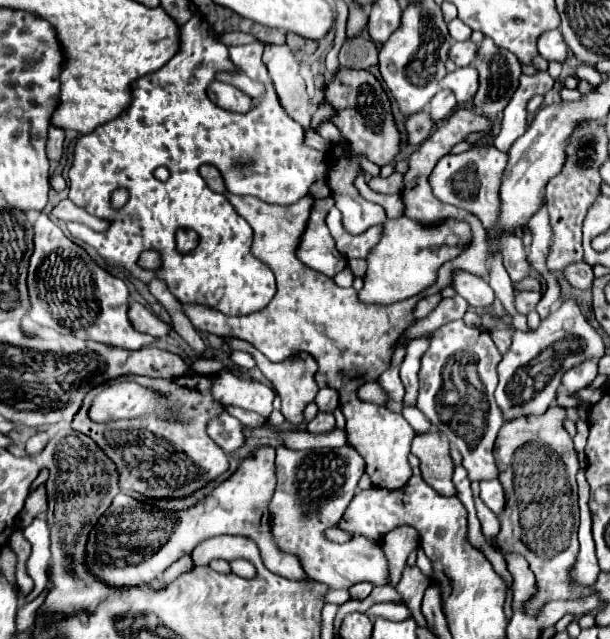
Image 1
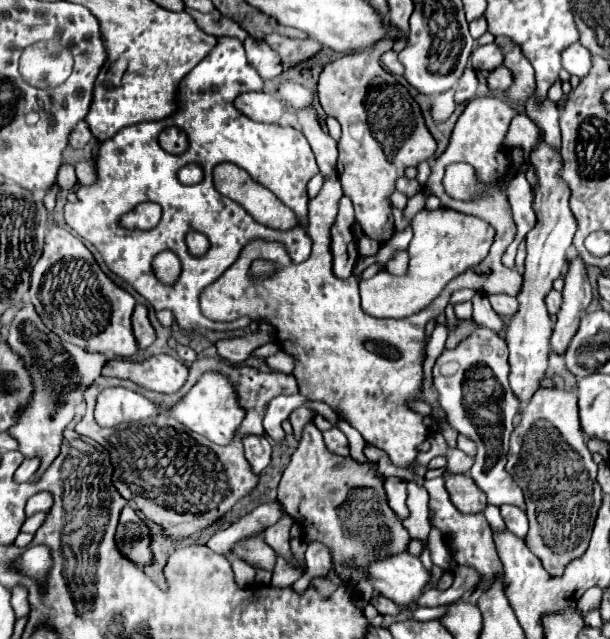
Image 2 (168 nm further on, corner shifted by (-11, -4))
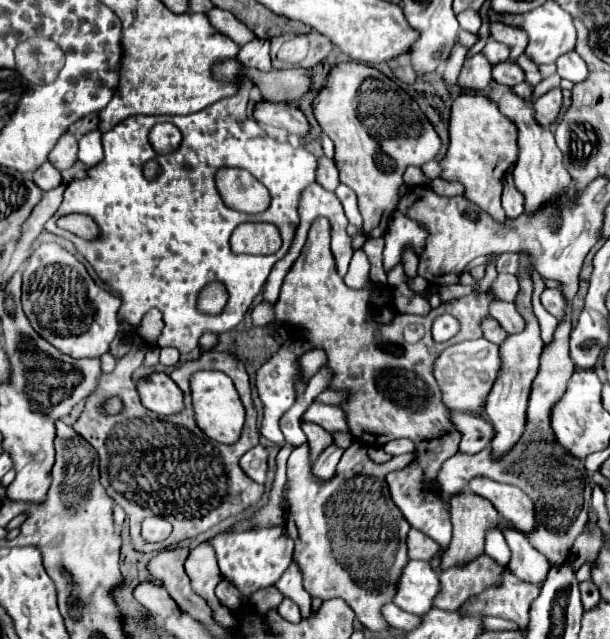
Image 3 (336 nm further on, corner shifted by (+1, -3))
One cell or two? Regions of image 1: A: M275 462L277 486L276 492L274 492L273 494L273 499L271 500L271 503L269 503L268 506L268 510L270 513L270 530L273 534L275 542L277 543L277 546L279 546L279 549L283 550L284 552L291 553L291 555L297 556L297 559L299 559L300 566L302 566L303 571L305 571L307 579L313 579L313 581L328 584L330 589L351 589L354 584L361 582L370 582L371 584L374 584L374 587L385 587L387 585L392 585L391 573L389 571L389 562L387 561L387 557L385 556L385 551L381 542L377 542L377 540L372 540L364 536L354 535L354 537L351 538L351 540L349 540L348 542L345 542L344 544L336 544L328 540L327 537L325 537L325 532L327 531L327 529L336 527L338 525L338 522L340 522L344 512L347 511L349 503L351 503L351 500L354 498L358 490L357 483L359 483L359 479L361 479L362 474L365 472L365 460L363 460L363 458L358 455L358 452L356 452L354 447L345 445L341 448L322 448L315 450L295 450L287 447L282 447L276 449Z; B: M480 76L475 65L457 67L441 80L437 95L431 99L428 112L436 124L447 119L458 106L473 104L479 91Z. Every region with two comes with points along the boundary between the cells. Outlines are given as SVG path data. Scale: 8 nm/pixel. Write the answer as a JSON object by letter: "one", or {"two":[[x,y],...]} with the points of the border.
{"A":"one","B":{"two":[[440,89],[449,89],[454,94],[459,105]]}}

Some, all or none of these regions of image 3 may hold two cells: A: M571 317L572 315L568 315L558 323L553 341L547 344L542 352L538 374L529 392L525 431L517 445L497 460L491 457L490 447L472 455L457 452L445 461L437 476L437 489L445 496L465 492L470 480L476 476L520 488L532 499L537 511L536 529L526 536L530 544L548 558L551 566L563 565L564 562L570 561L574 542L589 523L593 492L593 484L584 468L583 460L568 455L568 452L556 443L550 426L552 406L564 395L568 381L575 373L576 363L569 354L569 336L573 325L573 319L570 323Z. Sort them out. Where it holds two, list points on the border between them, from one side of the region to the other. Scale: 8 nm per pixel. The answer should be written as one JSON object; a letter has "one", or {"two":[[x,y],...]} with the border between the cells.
{"A":"one"}

